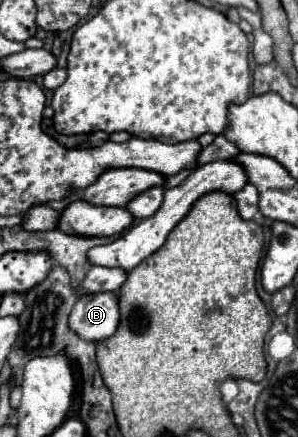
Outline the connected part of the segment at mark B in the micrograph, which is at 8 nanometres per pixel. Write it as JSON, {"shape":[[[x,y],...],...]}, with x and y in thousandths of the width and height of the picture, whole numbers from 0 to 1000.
{"shape":[[[383,668],[268,677],[228,741],[282,778],[336,783],[369,773],[403,741],[396,677]]]}

